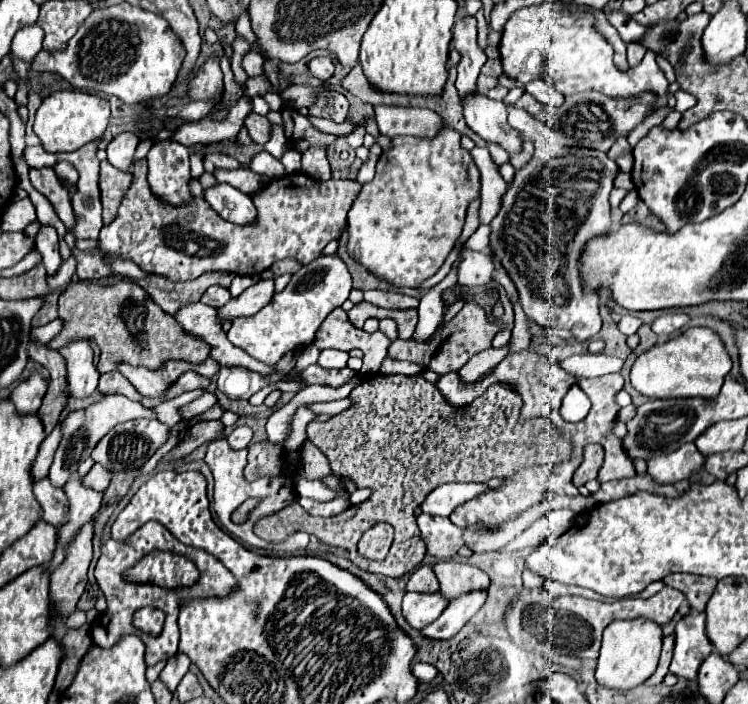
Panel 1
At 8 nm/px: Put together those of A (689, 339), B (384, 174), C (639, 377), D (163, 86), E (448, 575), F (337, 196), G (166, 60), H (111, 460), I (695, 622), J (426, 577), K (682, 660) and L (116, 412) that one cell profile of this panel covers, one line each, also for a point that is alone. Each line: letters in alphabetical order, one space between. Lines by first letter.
A C
B
D G
E
F
H
I K
J
L

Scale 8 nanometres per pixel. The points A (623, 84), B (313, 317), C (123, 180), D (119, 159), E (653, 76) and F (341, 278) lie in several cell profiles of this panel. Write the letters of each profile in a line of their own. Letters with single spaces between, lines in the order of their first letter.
A E
B F
C
D

